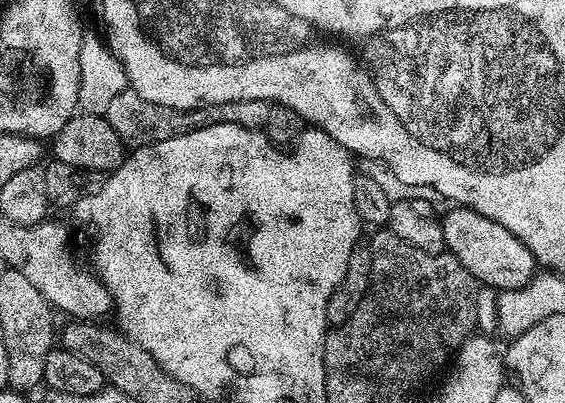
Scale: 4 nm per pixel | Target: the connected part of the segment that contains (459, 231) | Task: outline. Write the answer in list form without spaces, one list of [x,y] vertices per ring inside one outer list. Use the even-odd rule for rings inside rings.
[[[457,205],[451,206],[441,216],[441,220],[446,251],[454,255],[481,286],[493,287],[498,293],[511,291],[523,287],[535,274],[534,255],[528,245],[508,233],[504,225],[488,221],[488,217],[476,213],[470,207]]]

